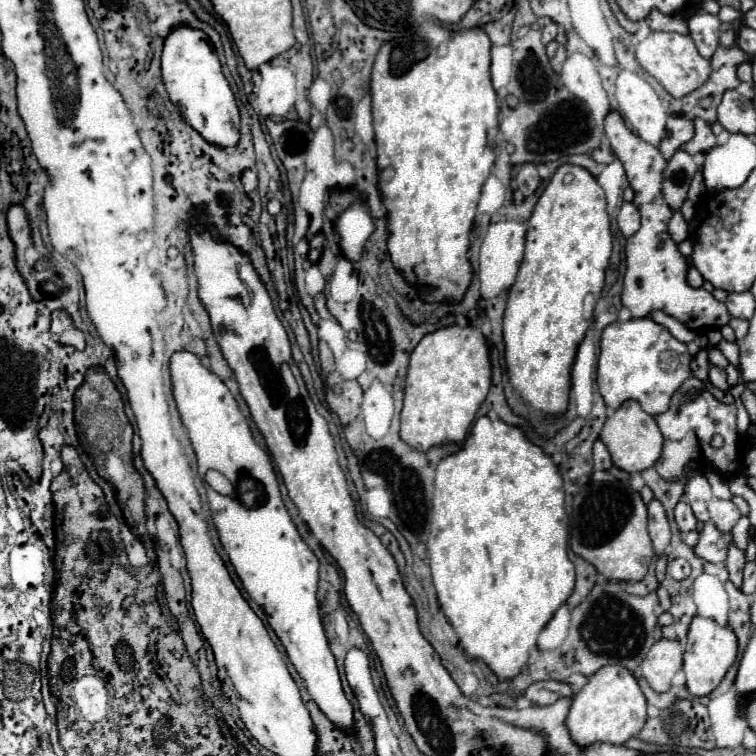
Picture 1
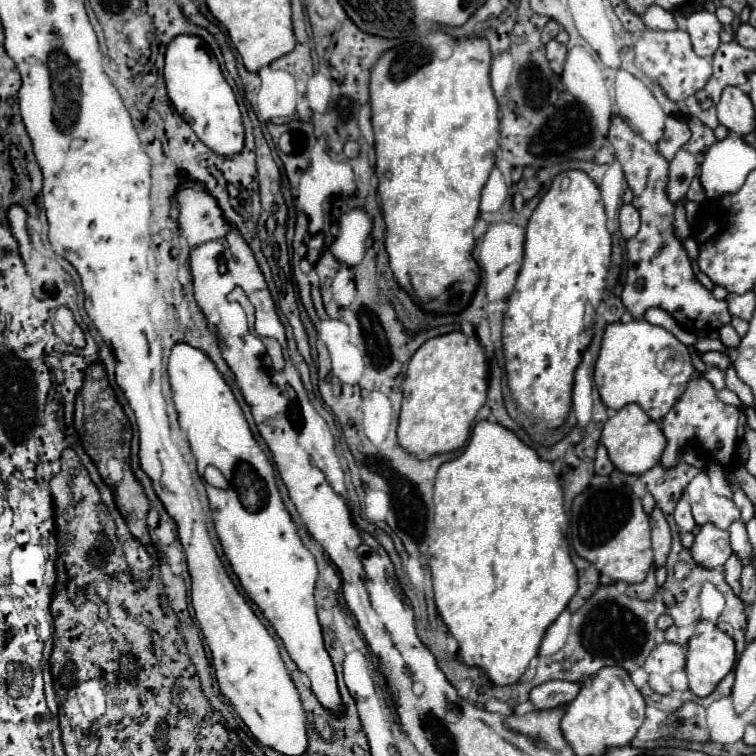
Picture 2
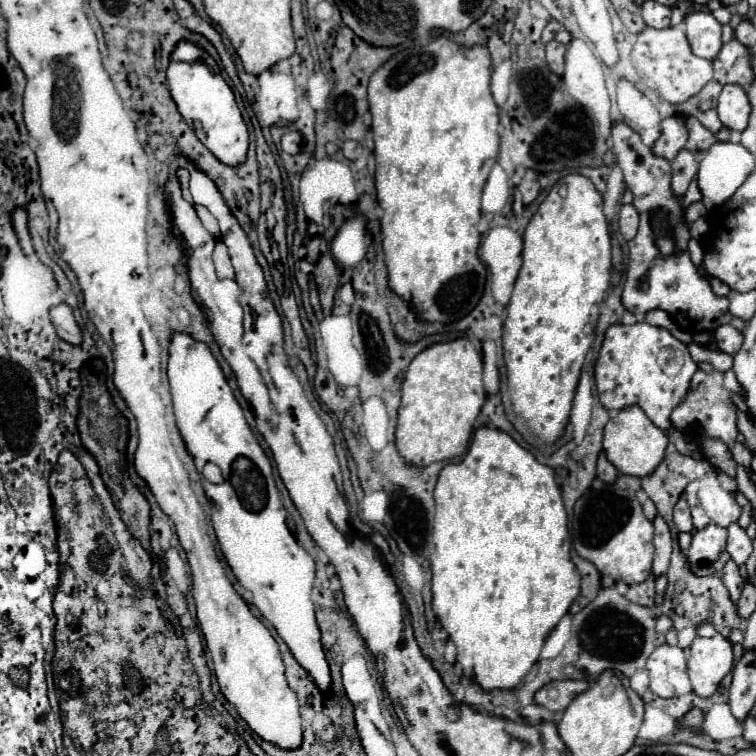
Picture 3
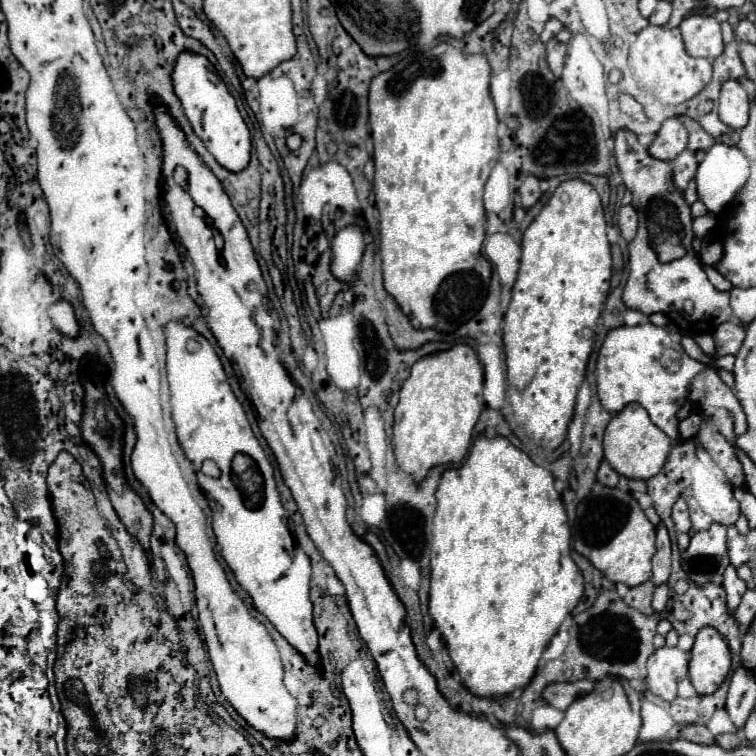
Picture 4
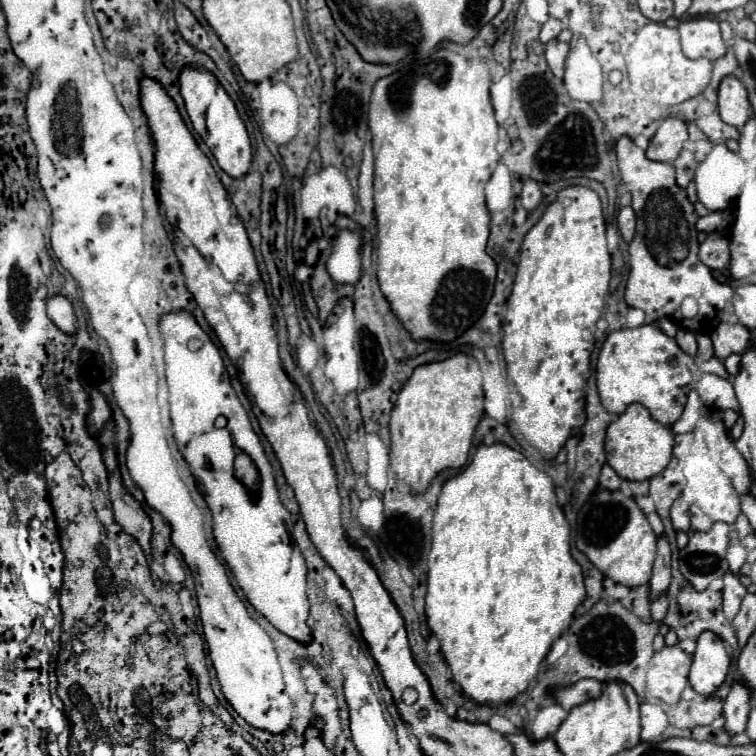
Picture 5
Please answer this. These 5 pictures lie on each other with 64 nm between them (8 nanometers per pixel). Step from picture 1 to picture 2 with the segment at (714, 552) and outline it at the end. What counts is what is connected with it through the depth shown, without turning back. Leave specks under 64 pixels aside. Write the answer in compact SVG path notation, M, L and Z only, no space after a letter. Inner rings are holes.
M704 524L696 534L696 540L690 552L692 552L692 558L706 568L724 566L724 562L732 554L728 532L716 528L714 524Z

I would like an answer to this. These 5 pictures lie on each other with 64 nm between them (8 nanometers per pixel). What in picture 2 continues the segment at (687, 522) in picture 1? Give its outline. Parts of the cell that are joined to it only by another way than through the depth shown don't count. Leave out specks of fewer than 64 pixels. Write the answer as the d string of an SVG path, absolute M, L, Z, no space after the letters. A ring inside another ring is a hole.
M682 498L678 504L676 504L676 510L674 510L674 520L680 528L680 532L692 532L696 528L696 522L694 522L694 516L690 512L690 504L686 498Z

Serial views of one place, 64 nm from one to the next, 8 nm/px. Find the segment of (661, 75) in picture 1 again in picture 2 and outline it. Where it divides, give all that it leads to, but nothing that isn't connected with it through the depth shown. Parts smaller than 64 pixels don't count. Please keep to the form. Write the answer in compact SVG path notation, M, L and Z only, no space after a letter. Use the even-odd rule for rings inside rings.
M646 30L644 36L636 42L636 66L648 76L652 78L662 90L664 94L674 100L686 100L688 96L692 96L694 92L702 90L708 82L708 78L712 76L712 62L708 58L696 56L690 36L684 30L674 30L674 32L654 32L654 30Z

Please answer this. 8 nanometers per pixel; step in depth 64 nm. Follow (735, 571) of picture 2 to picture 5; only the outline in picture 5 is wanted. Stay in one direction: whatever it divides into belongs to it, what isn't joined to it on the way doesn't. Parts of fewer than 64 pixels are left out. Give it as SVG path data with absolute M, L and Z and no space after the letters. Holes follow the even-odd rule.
M730 570L724 574L722 594L724 594L724 614L726 614L728 620L732 620L736 616L736 612L740 610L740 602L746 596L746 588L738 580L738 576L732 574Z

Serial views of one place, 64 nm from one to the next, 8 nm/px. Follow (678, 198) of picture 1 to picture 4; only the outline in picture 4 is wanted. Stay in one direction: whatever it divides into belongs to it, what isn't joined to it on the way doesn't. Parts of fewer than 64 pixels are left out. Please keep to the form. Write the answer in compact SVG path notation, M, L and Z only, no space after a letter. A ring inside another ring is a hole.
M684 150L680 152L680 156L676 156L676 160L670 162L672 168L674 168L674 186L684 192L688 182L694 178L696 174L696 168L698 168L698 162L696 162L696 156L692 150Z

